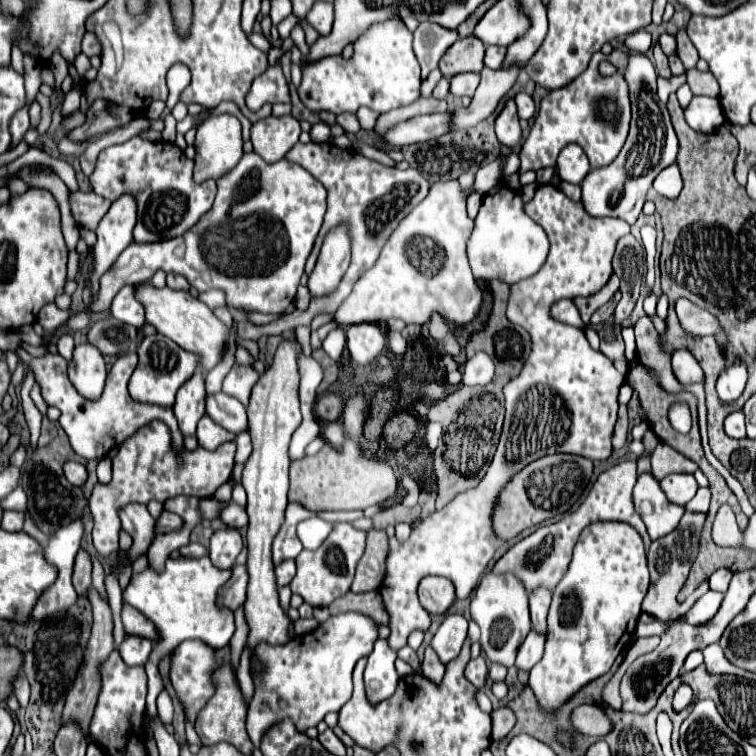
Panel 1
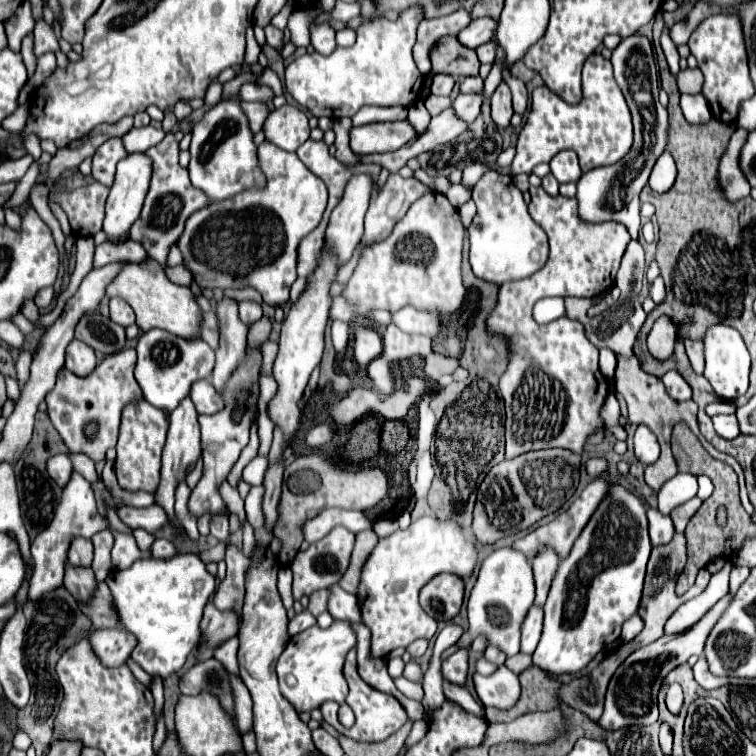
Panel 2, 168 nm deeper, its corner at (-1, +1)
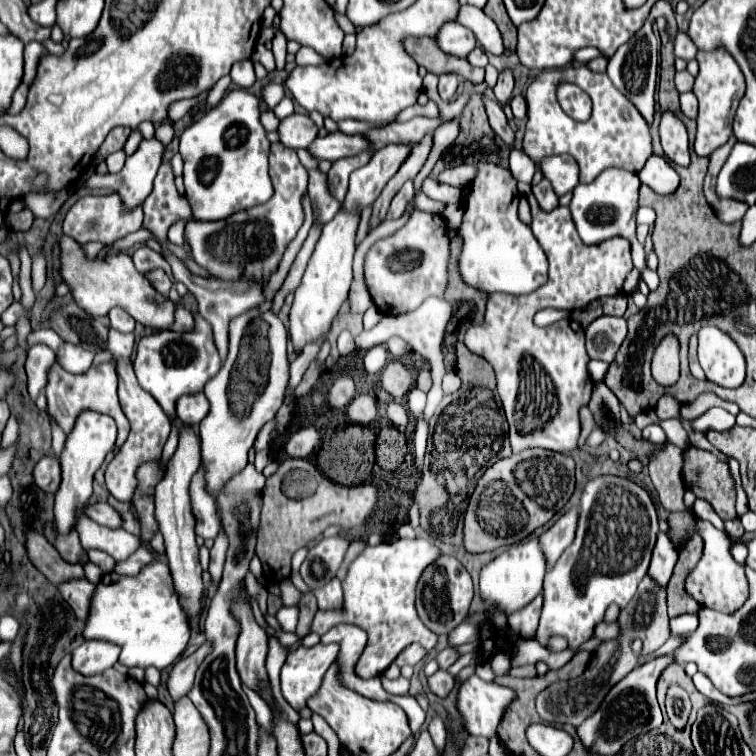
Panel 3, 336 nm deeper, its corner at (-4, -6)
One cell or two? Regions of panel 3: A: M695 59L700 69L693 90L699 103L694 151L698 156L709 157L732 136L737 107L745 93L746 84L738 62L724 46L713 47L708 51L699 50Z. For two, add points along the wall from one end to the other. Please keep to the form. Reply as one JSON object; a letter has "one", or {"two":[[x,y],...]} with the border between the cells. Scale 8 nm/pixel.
{"A":"one"}

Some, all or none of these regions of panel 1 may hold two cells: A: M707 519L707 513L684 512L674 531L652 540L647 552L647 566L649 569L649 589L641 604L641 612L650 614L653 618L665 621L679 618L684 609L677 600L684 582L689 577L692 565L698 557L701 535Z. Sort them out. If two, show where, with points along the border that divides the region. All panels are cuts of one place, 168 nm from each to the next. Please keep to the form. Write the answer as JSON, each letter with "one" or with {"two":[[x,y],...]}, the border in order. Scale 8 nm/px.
{"A":"one"}

